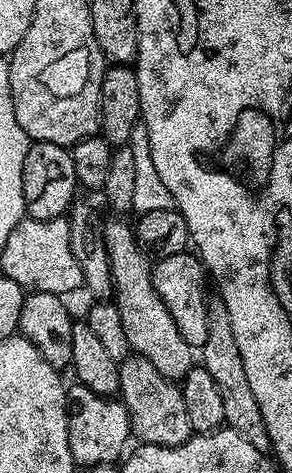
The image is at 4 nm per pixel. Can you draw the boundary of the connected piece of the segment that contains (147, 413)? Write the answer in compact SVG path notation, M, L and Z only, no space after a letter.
M130 355L120 363L119 396L131 421L132 435L140 443L176 446L191 438L192 430L181 388L170 379L162 377L158 369L145 358Z

